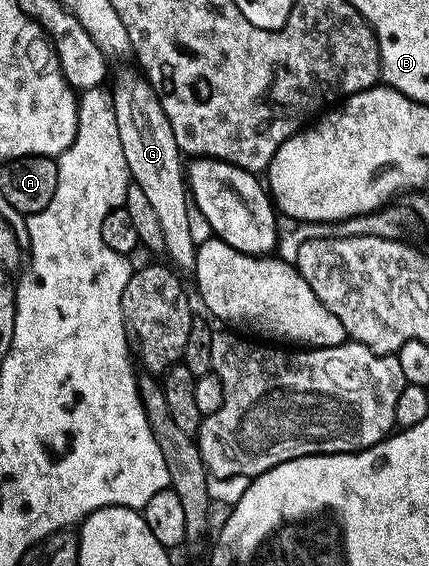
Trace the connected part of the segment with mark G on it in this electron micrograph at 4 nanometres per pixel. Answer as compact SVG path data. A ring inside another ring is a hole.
M136 70L125 71L117 79L117 84L111 87L113 93L113 123L119 125L119 145L121 146L121 158L124 170L128 171L129 178L147 196L147 202L151 204L151 210L159 221L159 229L163 232L165 242L164 254L169 255L168 262L178 272L192 272L197 260L197 244L191 239L190 220L187 218L188 207L191 204L187 192L187 171L183 166L183 156L177 148L175 133L171 133L171 121L167 113L163 113L163 105L159 97L153 92L153 86L144 74Z

